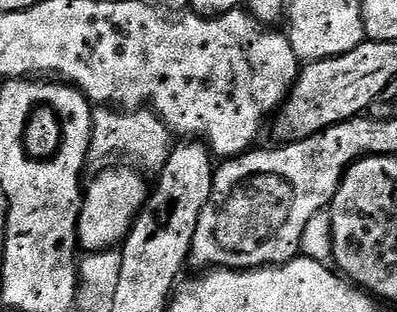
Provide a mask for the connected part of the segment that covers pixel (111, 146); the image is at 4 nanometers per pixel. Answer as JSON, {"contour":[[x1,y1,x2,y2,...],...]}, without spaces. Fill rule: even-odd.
{"contour":[[114,107,94,109,91,115,91,154,107,158,121,154,135,160,138,167,153,174,160,173,175,147,175,136,154,110,140,107,133,111,121,111]]}

